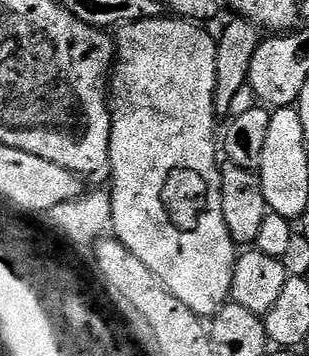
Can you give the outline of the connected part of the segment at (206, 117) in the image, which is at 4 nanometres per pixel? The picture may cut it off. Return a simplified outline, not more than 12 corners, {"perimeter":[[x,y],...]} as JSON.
{"perimeter":[[120,27],[111,230],[207,320],[231,297],[216,48]]}

